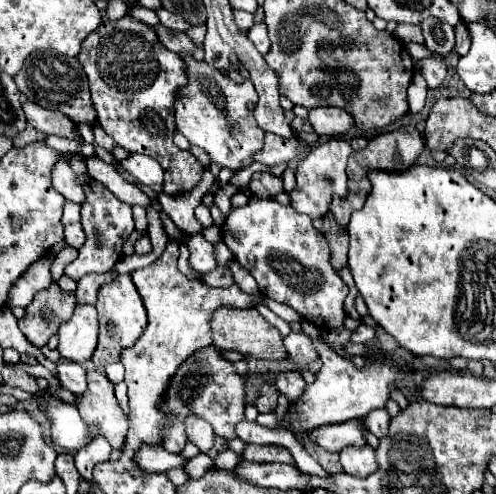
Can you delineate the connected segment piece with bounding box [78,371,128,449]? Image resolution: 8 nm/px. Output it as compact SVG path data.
M88 371L88 389L78 399L78 411L82 419L100 427L100 435L106 437L114 449L124 445L128 419L116 401L114 383L106 375Z

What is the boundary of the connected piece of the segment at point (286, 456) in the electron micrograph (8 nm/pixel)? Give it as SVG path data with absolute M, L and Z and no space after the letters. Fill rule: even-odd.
M248 445L242 457L248 461L256 461L256 463L290 463L290 465L296 465L290 451L286 451L284 447L278 447L278 445Z

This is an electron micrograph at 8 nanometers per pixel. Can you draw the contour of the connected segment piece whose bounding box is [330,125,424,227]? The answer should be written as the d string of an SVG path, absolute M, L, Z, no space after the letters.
M404 125L400 129L396 129L394 133L380 133L376 137L372 137L366 145L366 149L362 151L354 151L348 159L348 167L346 167L346 173L348 173L348 195L342 199L342 201L332 201L330 205L330 211L334 213L336 221L346 227L348 225L348 219L350 219L350 213L356 211L356 209L362 209L364 205L364 199L368 197L370 193L370 181L368 181L368 171L370 169L382 169L382 171L404 171L408 169L410 165L414 165L416 157L420 155L424 143L422 143L422 137L420 133L416 131L414 125Z

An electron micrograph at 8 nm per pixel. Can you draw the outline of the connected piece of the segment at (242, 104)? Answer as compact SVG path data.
M184 55L184 61L188 65L190 83L188 83L188 87L182 87L182 91L178 91L178 99L174 103L174 109L176 109L176 129L192 145L202 147L210 155L210 161L212 163L216 163L220 167L226 167L226 169L230 169L234 173L238 173L240 169L252 165L254 163L254 155L258 151L262 151L262 147L264 147L264 131L258 127L252 111L248 109L248 103L258 101L258 93L254 91L254 85L250 81L236 83L228 75L220 73L218 69L208 67L204 61L196 61L190 55Z

